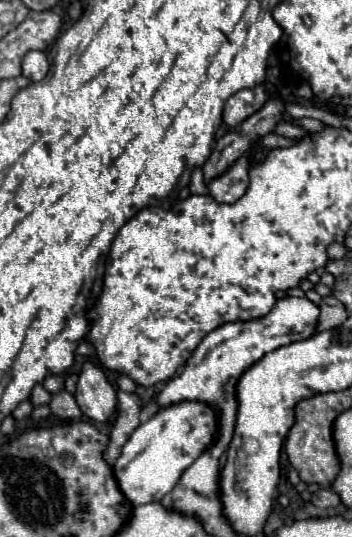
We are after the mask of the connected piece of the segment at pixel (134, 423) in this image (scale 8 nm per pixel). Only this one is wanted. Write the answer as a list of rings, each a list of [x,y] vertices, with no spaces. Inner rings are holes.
[[[119,392],[119,418],[111,430],[111,442],[103,454],[109,464],[113,464],[119,458],[123,444],[129,440],[133,430],[139,426],[139,412],[141,412],[139,398],[135,394]]]

